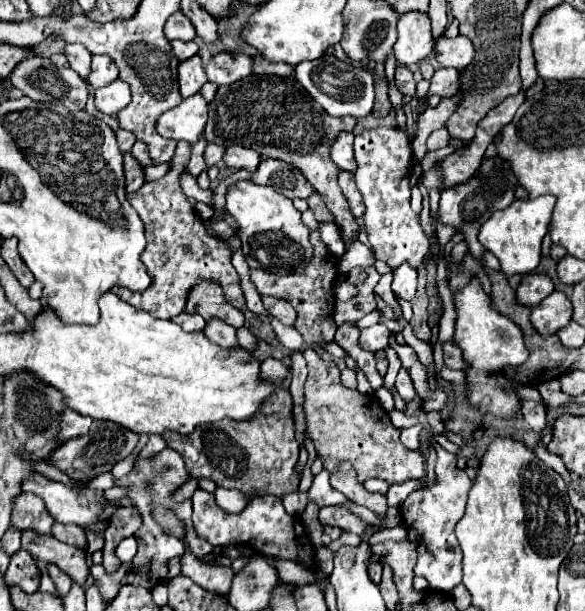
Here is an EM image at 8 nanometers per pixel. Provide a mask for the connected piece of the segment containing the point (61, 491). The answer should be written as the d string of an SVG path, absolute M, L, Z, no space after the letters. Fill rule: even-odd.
M35 473L35 475L31 475L29 479L23 481L23 491L39 495L43 499L47 511L51 513L51 517L55 521L59 521L59 523L75 523L75 525L79 525L83 529L89 529L89 531L93 531L95 535L101 537L107 531L107 527L109 527L107 521L99 519L99 515L101 515L101 511L105 509L105 503L107 503L107 499L105 499L103 493L105 493L105 489L109 489L113 485L115 485L115 479L113 479L111 473L97 475L95 479L89 479L89 481L83 481L83 483L77 481L75 489L73 487L69 489L67 485L63 485L59 481L51 481L45 475Z

